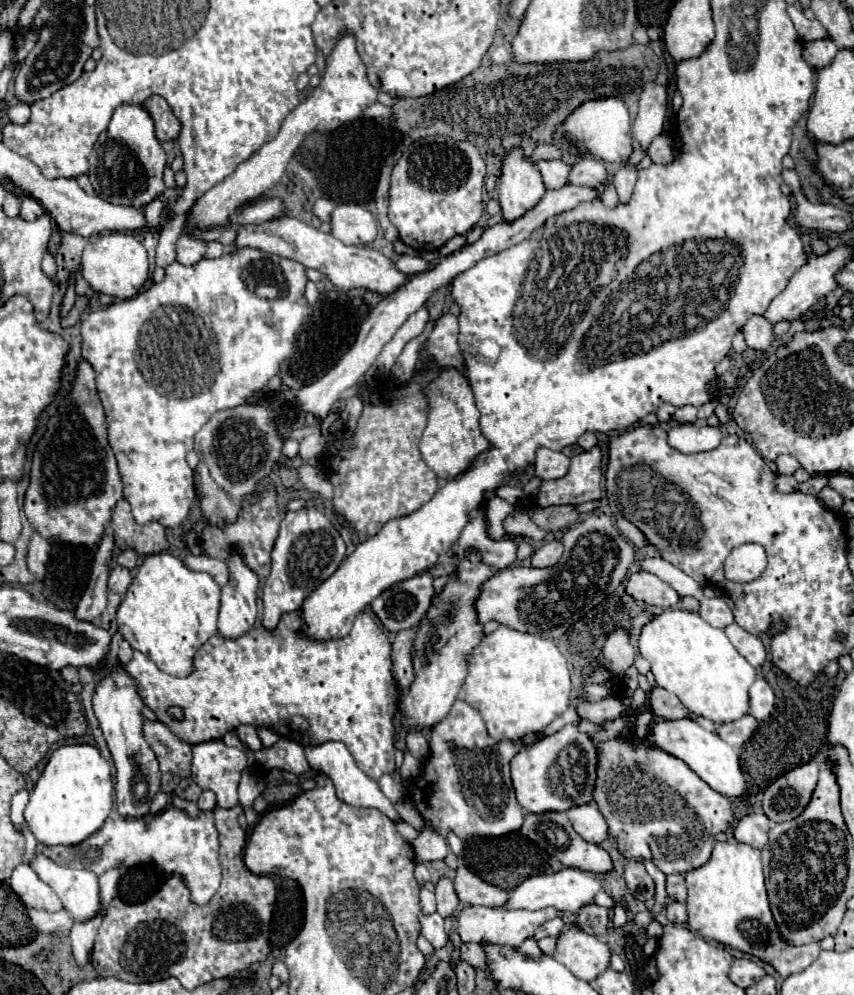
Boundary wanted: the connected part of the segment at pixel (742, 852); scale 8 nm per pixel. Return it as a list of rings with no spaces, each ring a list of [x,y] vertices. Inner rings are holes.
[[[716,841],[708,863],[684,873],[684,879],[688,887],[688,927],[704,939],[724,943],[732,949],[768,961],[782,977],[806,969],[820,955],[820,943],[788,947],[788,943],[780,939],[780,931],[776,931],[776,923],[768,907],[760,849],[738,841]]]

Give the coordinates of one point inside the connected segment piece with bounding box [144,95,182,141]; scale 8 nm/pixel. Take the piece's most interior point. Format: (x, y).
(167, 125)

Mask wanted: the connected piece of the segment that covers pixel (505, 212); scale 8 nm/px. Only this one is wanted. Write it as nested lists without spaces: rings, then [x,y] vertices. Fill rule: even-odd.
[[[522,151],[508,153],[504,159],[498,197],[504,221],[516,221],[530,211],[546,193],[542,175],[534,163],[524,159]]]

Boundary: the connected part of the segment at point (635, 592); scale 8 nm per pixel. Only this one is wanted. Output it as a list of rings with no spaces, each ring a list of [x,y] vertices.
[[[638,571],[628,577],[626,593],[632,595],[636,601],[644,601],[646,605],[656,605],[660,609],[670,609],[678,605],[678,593],[648,571]]]

